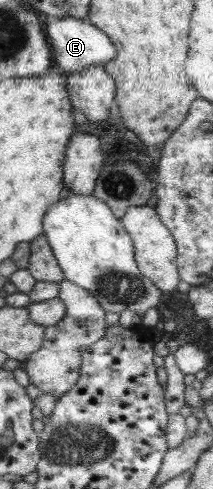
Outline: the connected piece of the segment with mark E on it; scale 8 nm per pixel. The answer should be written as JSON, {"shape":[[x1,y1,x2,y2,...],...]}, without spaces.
{"shape":[[74,17,46,20,44,32,54,47,55,61,64,72,82,72,91,66,105,66,117,57,118,49,113,39,89,21,84,22]]}

